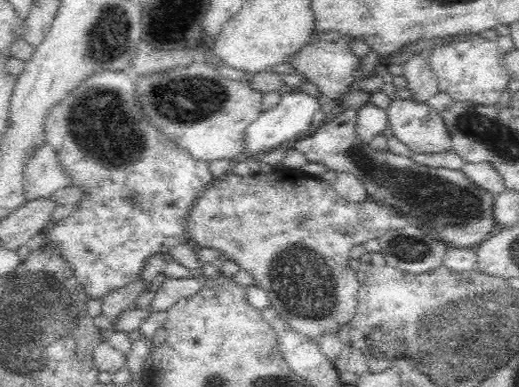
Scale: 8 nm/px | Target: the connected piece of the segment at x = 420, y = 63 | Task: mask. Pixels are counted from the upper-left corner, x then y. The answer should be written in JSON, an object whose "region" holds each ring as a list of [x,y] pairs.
{"region":[[[423,49],[414,55],[407,63],[404,63],[406,89],[412,94],[412,101],[416,103],[428,103],[428,100],[438,94],[437,80],[430,69],[427,49]]]}

